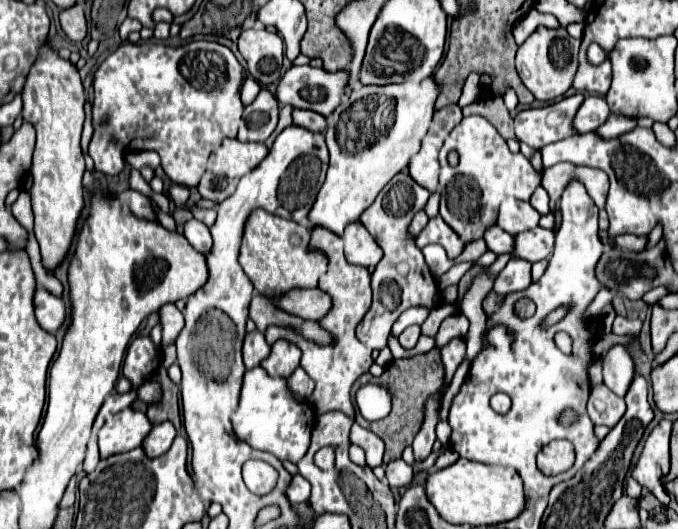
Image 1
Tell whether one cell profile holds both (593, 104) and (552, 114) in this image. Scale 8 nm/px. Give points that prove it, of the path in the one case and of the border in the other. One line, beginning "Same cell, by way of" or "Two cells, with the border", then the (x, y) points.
Two cells, with the border (574, 133), (572, 121), (574, 115), (577, 113), (577, 110), (580, 108), (580, 105), (582, 105), (582, 103), (584, 102), (585, 94)

